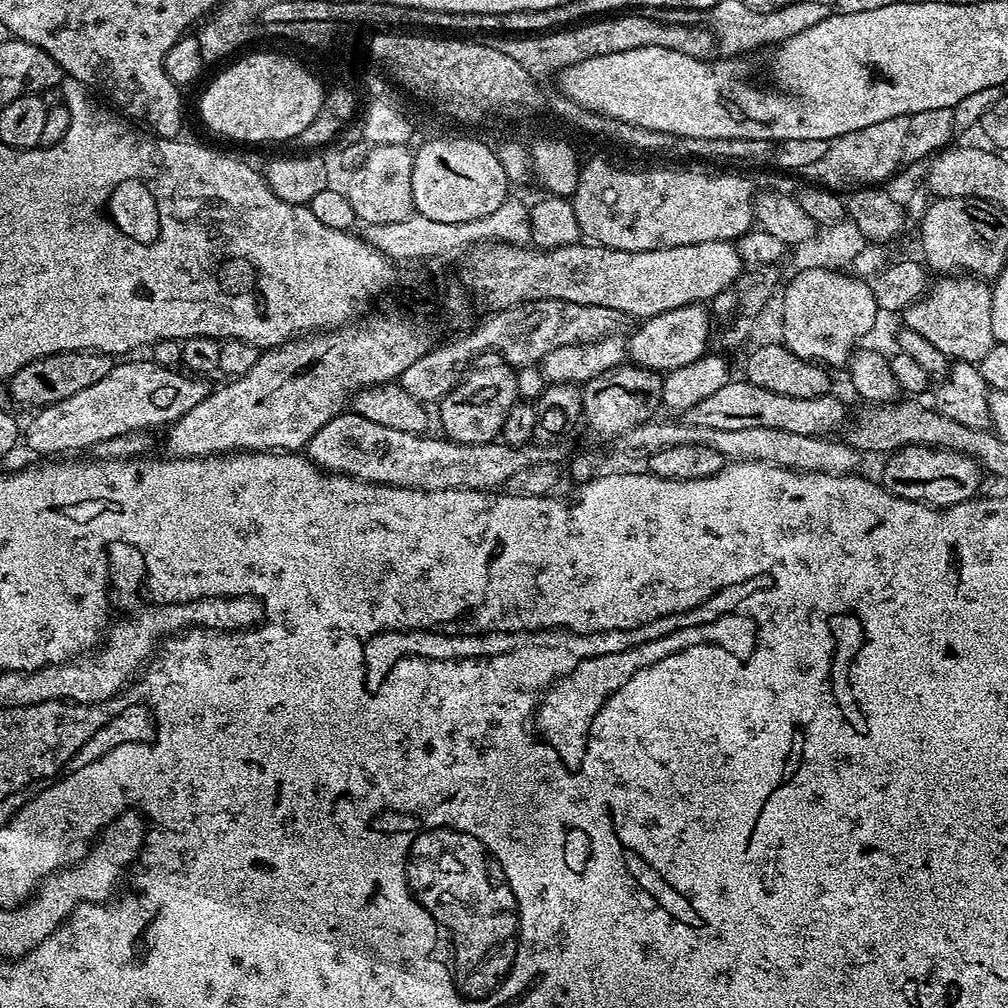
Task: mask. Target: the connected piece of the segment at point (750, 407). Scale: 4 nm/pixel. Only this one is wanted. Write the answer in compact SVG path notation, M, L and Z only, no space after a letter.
M746 378L733 379L731 384L714 390L710 398L702 398L682 413L685 424L706 426L707 429L743 430L750 427L770 427L790 433L827 437L844 420L844 404L836 394L818 398L790 398L786 394L774 394L774 390L762 390Z

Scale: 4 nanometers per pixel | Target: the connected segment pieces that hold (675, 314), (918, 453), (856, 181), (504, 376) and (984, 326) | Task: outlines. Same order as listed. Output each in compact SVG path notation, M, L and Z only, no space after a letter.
M704 304L678 306L657 316L649 316L641 324L644 325L632 337L627 337L627 359L661 374L678 370L678 366L686 366L705 356L714 335L714 320Z
M908 444L898 448L887 457L884 464L884 473L878 476L879 483L890 494L903 500L913 500L919 504L931 504L933 508L952 508L967 500L977 499L980 488L982 469L976 461L960 452L951 452L948 448L930 448L927 444Z
M899 116L898 118L886 118L886 122L874 122L874 126L866 126L862 130L854 130L854 134L842 134L836 140L831 141L828 151L822 158L818 159L818 162L813 162L806 166L802 171L802 176L811 182L813 185L819 186L825 190L839 190L838 188L848 188L847 190L855 190L861 186L880 186L885 182L883 180L891 181L897 173L901 171L902 165L905 163L903 158L903 151L906 150L906 138L908 137L908 122L909 117Z
M494 352L475 357L472 369L459 377L458 383L439 401L440 428L455 444L490 444L501 435L506 416L518 403L517 369L510 367Z
M948 274L934 283L916 303L902 313L903 327L922 334L949 361L979 362L996 345L992 325L992 290L983 279Z

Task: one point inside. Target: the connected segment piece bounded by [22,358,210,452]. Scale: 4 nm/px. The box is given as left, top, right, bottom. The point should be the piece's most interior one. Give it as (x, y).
(139, 394)

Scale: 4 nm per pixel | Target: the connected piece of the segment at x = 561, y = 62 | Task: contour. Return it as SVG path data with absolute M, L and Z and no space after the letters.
M608 14L603 18L592 18L587 22L577 23L575 26L561 27L559 30L541 31L539 34L508 34L504 40L496 40L494 46L502 50L509 58L514 58L522 70L526 70L533 78L559 74L563 68L574 66L588 58L602 56L604 54L614 54L622 50L638 50L642 46L662 46L662 50L676 50L686 54L695 60L702 60L713 55L712 51L716 48L716 40L712 37L712 32L708 28L699 28L695 22L680 25L670 25L662 21L647 20L639 14Z

